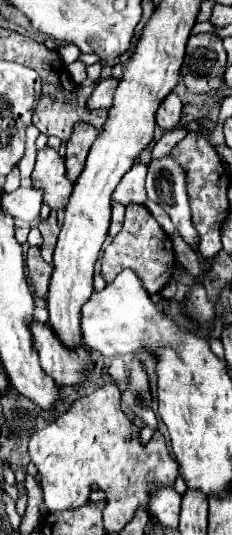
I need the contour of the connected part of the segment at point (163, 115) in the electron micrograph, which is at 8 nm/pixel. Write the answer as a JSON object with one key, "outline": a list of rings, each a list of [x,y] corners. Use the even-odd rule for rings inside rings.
{"outline":[[[171,92],[171,94],[163,100],[163,104],[159,106],[159,110],[157,110],[157,124],[159,124],[159,128],[163,128],[163,130],[173,130],[173,128],[179,124],[181,108],[183,108],[183,104],[181,104],[179,96],[177,96],[175,92]]]}

